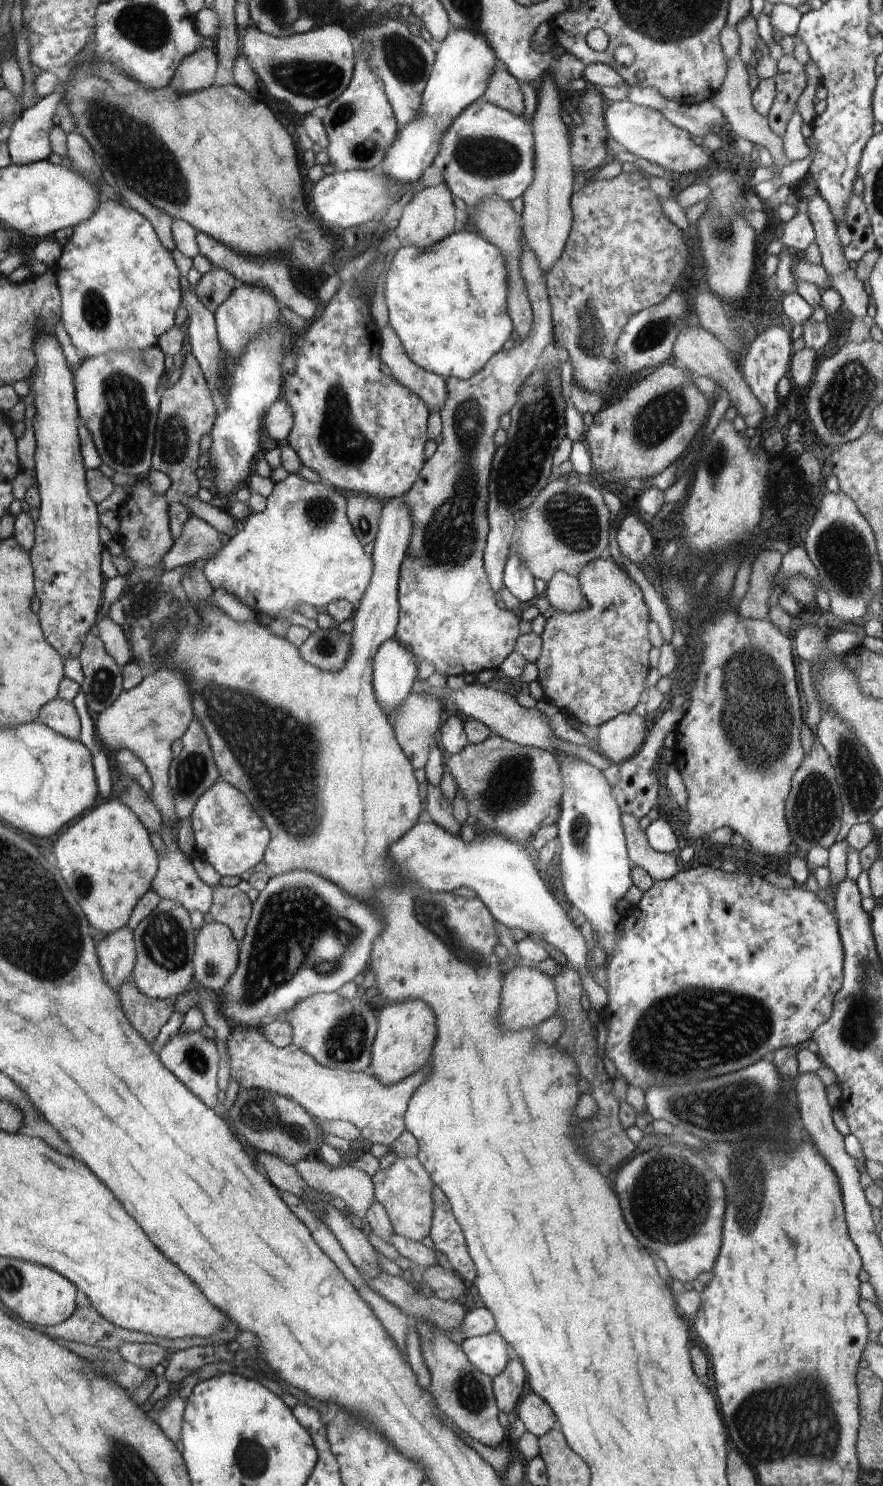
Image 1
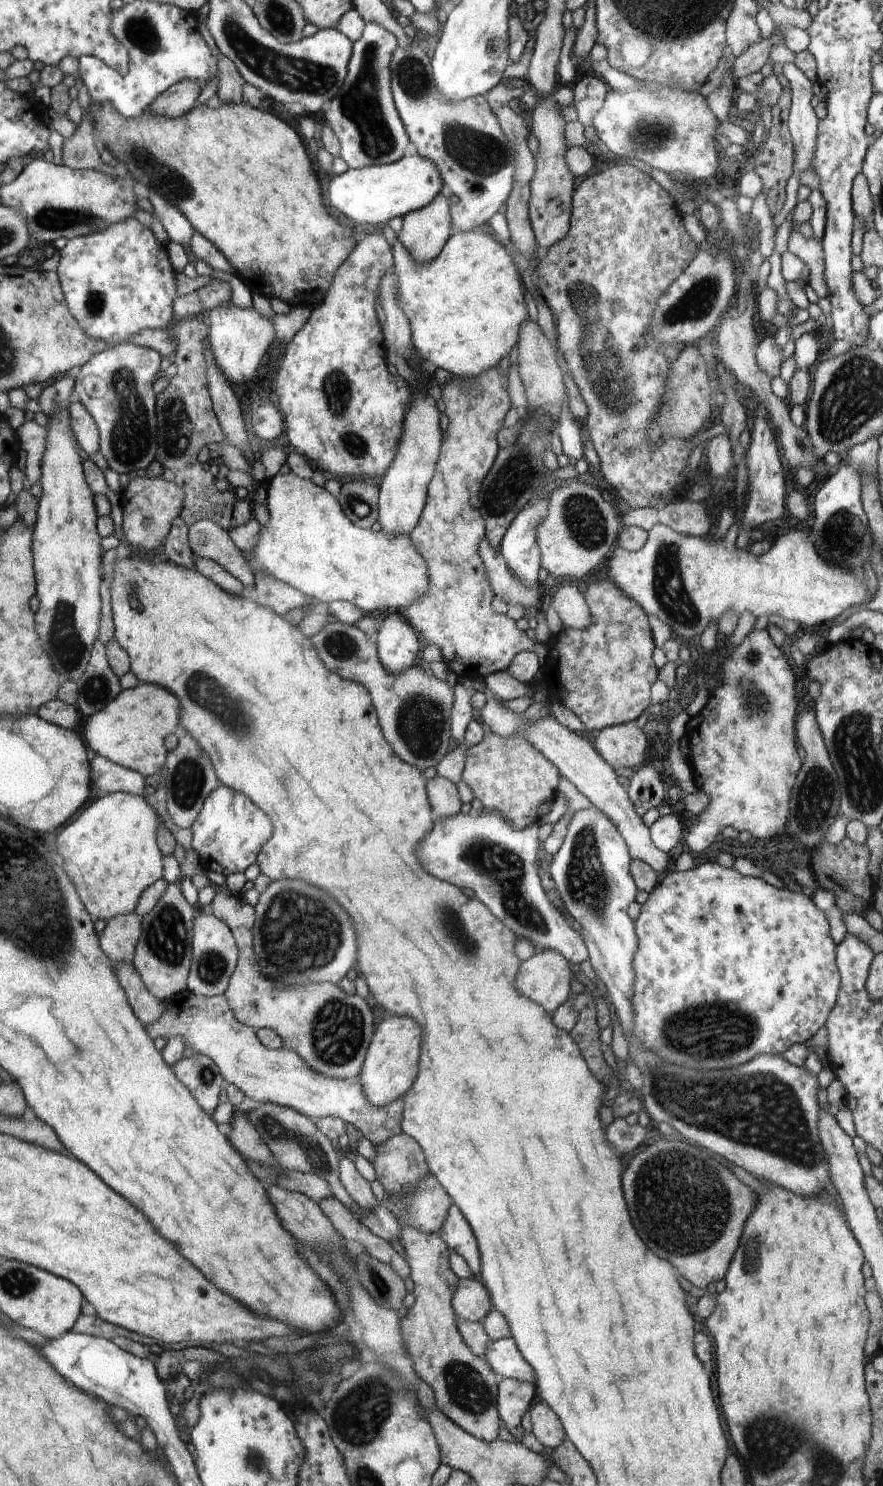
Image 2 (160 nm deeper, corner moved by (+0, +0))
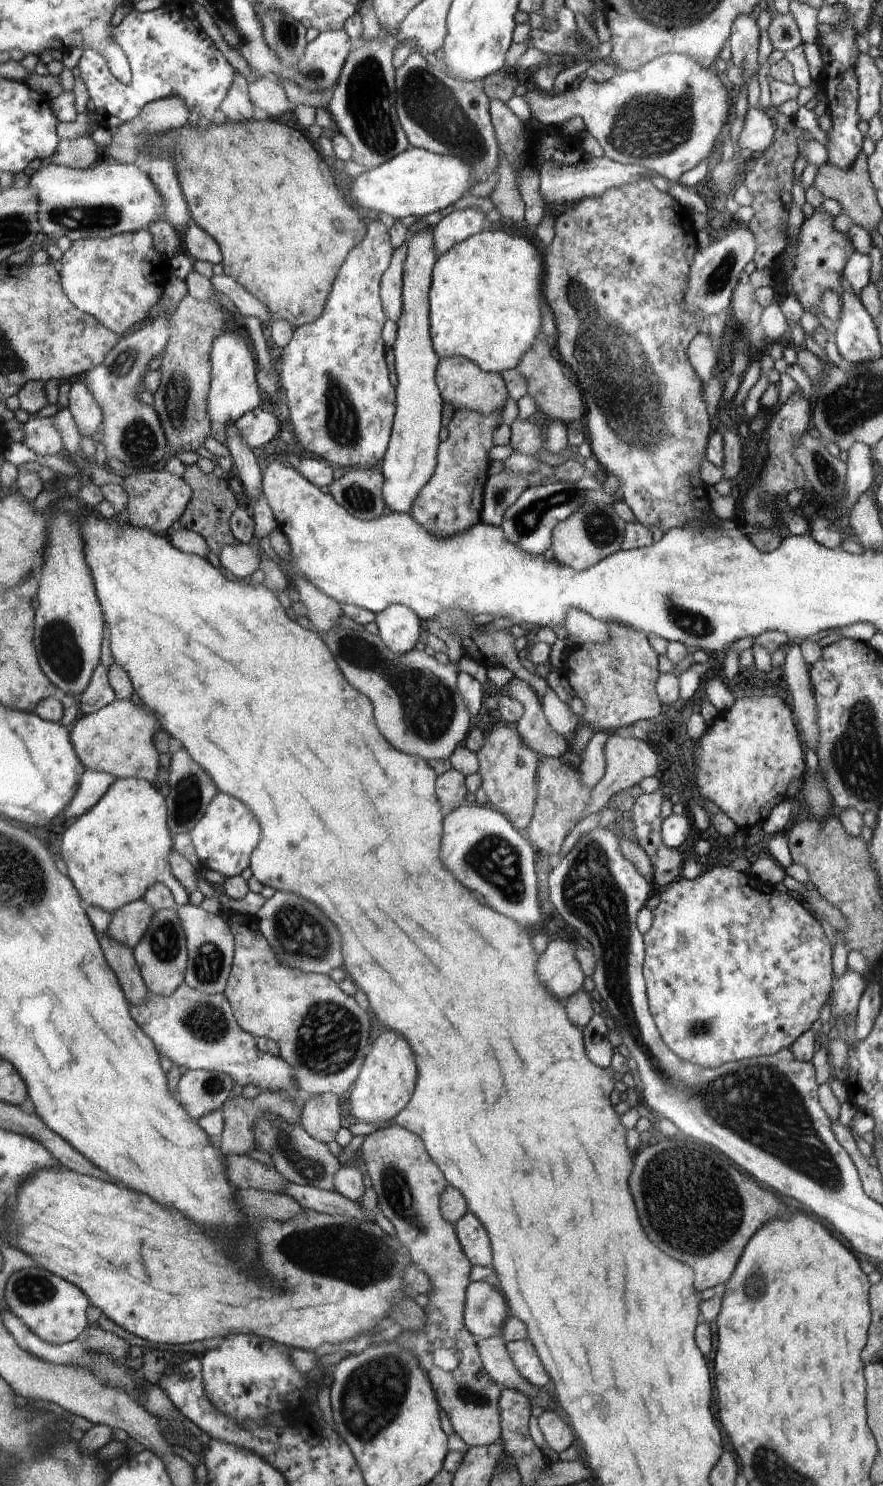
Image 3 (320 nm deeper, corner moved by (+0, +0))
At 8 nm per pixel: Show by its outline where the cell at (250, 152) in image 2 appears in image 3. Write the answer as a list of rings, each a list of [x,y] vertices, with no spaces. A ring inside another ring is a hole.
[[[256,114],[254,118],[247,121],[232,121],[226,119],[223,124],[210,124],[206,128],[196,125],[182,126],[175,131],[170,131],[159,137],[151,147],[150,156],[162,153],[173,165],[177,174],[178,182],[183,190],[187,208],[191,214],[193,222],[203,228],[217,243],[222,253],[223,259],[221,267],[226,276],[230,276],[243,286],[254,298],[266,304],[271,319],[268,324],[278,319],[287,320],[294,328],[302,325],[312,324],[322,316],[323,308],[328,300],[332,285],[340,267],[344,264],[349,252],[363,241],[367,233],[367,220],[355,206],[350,206],[344,201],[342,193],[334,183],[334,177],[330,167],[314,146],[308,141],[305,135],[298,129],[281,124],[276,119],[270,119],[261,114]]]

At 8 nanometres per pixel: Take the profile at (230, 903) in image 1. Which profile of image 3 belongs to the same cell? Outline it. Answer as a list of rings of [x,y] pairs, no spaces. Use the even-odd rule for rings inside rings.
[[[223,910],[221,916],[226,924],[229,924],[235,940],[231,975],[224,994],[240,1028],[254,1038],[264,1037],[278,1045],[279,1057],[290,1065],[293,1082],[304,1097],[324,1093],[332,1093],[338,1097],[347,1094],[347,1091],[356,1084],[364,1058],[369,1055],[371,1049],[368,1044],[370,1016],[356,1004],[354,998],[346,996],[330,976],[304,974],[296,968],[279,963],[274,949],[260,932],[255,915]]]

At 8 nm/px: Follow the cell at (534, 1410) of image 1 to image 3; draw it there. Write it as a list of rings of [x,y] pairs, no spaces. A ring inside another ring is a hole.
[[[544,1411],[538,1417],[538,1426],[547,1446],[557,1451],[558,1454],[566,1450],[576,1440],[570,1424],[566,1422],[560,1412]]]

